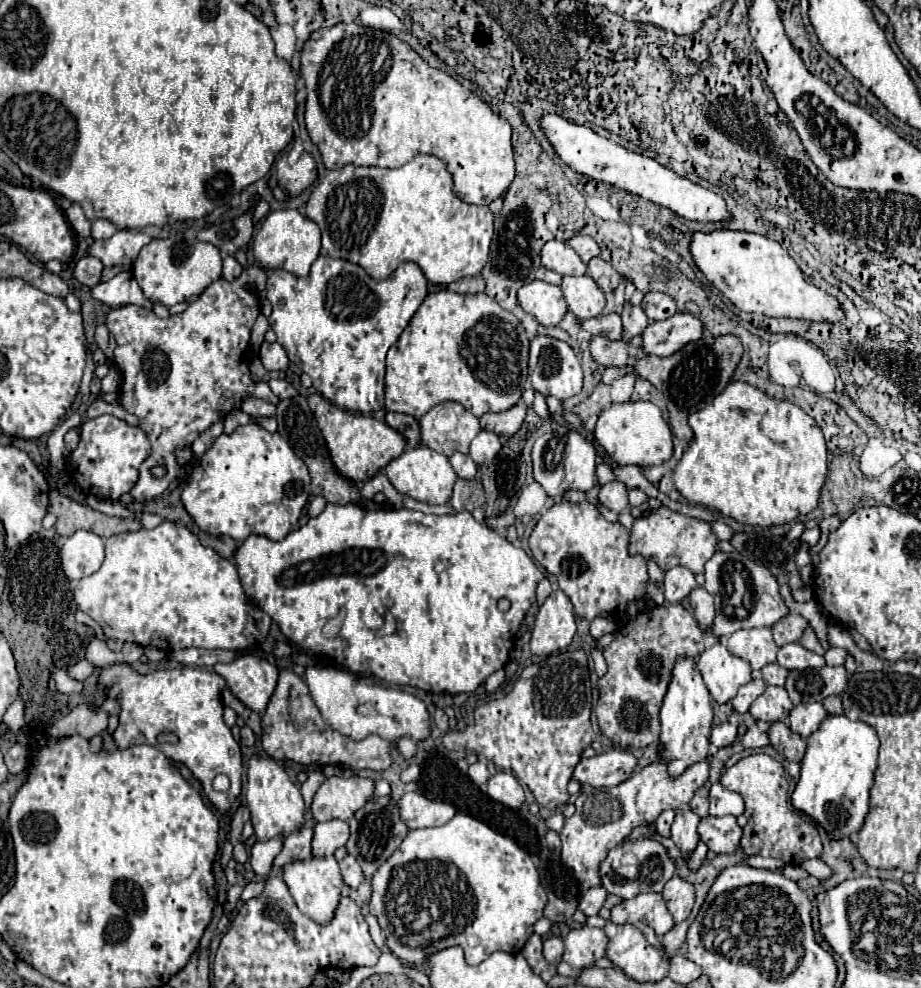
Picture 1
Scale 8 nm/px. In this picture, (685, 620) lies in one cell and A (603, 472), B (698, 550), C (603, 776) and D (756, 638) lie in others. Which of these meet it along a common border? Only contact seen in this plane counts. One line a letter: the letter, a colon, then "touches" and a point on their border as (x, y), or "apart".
A: apart
B: apart
C: touches (624, 748)
D: apart

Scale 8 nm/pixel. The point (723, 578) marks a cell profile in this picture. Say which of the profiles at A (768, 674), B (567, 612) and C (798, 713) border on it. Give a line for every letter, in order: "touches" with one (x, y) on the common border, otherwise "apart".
A: apart
B: apart
C: apart

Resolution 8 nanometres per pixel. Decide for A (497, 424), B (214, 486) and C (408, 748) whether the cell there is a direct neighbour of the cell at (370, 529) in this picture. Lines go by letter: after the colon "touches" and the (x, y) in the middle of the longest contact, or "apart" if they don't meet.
A: apart
B: touches (266, 536)
C: apart

